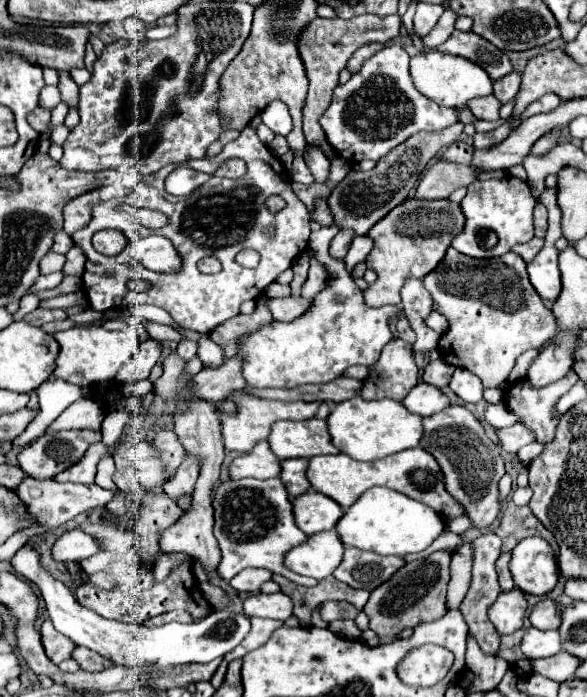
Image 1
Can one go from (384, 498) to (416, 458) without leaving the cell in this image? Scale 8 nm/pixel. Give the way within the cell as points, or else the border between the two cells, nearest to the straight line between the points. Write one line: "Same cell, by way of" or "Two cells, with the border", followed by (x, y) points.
Two cells, with the border (347, 510), (357, 502), (357, 499), (365, 491), (376, 486), (394, 489), (411, 499), (415, 499), (415, 501), (426, 503), (429, 506)

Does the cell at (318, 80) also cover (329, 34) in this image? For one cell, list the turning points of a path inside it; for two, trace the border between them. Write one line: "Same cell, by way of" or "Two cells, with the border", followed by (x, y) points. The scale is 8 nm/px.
Same cell, by way of (325, 57)

